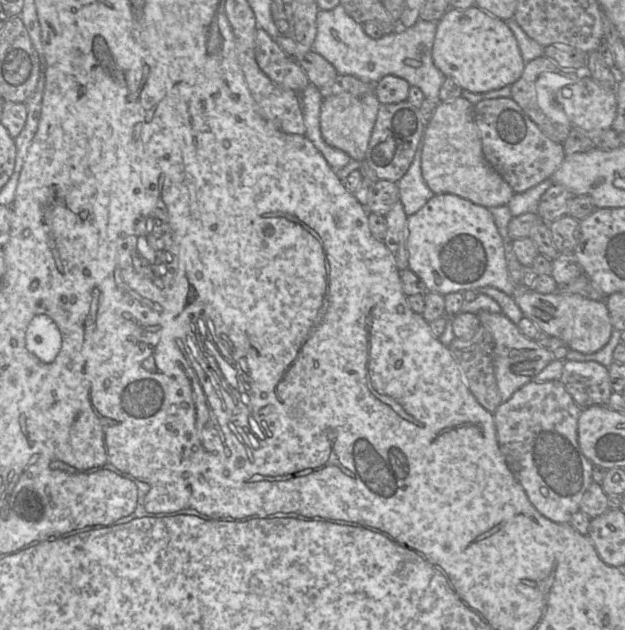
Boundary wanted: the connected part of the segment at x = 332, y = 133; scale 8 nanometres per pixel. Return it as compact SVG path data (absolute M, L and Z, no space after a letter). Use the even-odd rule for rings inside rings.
M343 92L323 99L320 111L320 131L324 141L342 150L353 160L363 161L381 103L376 94L352 95Z

